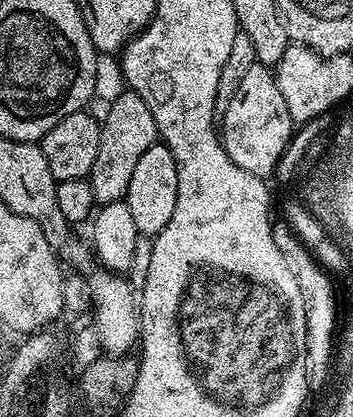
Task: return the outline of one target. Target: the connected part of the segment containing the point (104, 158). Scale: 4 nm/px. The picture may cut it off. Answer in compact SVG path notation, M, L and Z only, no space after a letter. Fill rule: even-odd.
M125 89L107 107L108 115L100 122L100 143L98 144L98 160L94 160L94 168L90 181L94 188L97 203L119 202L127 199L130 188L130 176L134 176L134 168L138 160L146 153L146 148L158 141L154 116L135 90Z

